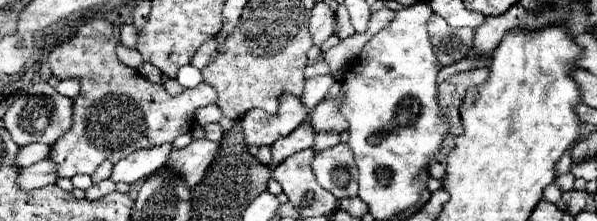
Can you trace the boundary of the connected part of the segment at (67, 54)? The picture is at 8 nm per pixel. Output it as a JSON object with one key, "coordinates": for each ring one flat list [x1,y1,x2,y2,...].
{"coordinates":[[92,19,88,23,78,25,76,33,68,39,56,45,48,57,50,71,56,79,68,79,78,77,80,79,80,93,74,97,74,113,72,113,72,127,50,147,50,157,56,163,58,177,74,177,78,173,92,175,96,167,102,161,120,161,128,157,130,153,138,149,152,149,164,143,172,143,178,135,190,133,194,127,194,111,198,107,216,103,218,97,214,97,214,89,210,85,200,83,198,87,184,89,180,95,172,97,166,93,164,85,152,85,142,75,136,75,136,69,120,63,116,59,116,39,112,35,112,23,108,19]]}

